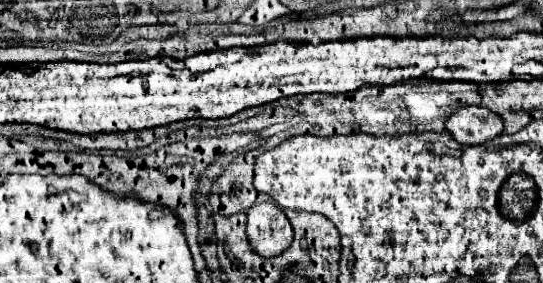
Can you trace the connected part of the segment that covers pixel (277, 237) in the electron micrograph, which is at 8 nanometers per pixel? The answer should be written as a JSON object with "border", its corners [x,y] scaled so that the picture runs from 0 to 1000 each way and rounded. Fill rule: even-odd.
{"border":[[[484,714],[455,749],[455,834],[481,905],[510,905],[540,855],[540,806],[506,721]]]}

